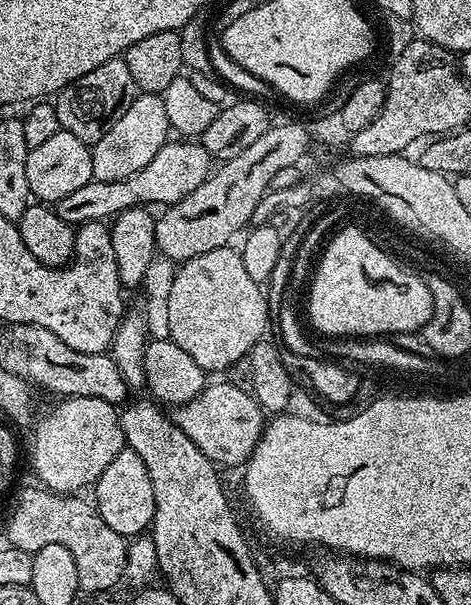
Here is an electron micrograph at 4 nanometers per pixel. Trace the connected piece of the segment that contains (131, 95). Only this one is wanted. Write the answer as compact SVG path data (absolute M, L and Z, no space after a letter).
M123 57L106 60L106 64L98 64L94 72L86 72L78 80L74 80L66 89L55 95L54 105L58 112L61 130L70 132L70 136L78 136L91 148L95 146L119 118L126 113L126 108L137 96L134 76L130 76L130 68L126 68Z

